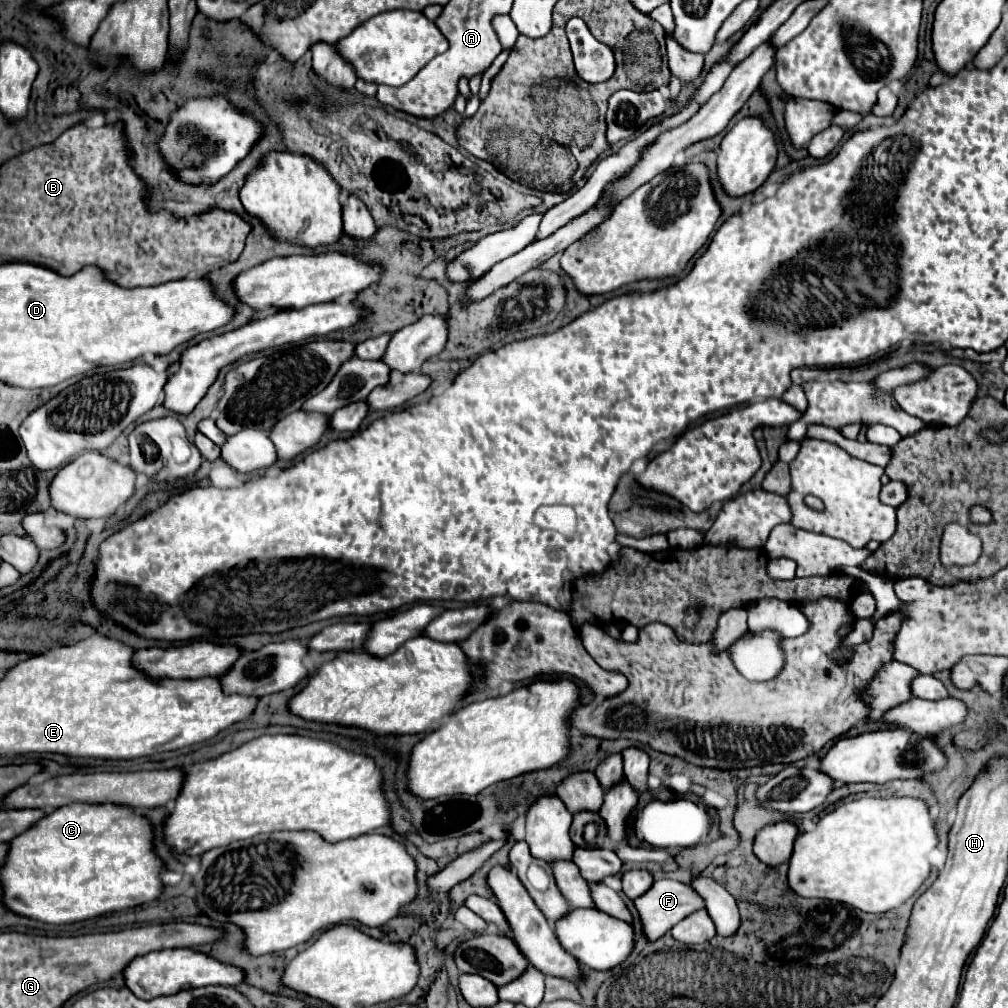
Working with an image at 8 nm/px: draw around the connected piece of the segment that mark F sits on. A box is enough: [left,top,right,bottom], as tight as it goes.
[635,879,705,939]

